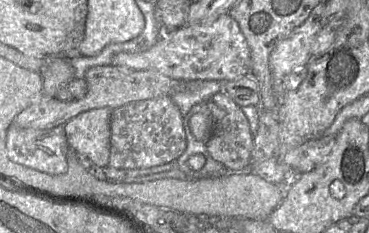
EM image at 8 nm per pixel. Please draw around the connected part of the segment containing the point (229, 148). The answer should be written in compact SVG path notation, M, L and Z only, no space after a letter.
M223 90L211 97L225 115L213 121L213 130L206 148L214 160L231 172L247 171L251 167L254 146L249 122L241 107Z

